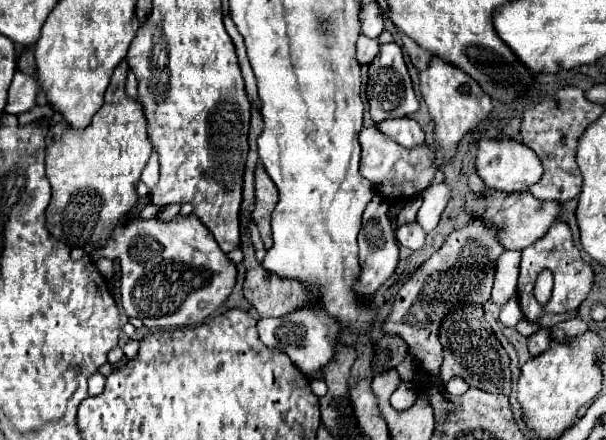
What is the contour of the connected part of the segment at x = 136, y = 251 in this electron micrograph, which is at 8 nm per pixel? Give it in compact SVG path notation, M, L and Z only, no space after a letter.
M194 213L188 217L176 215L172 221L162 221L158 217L122 221L106 243L96 248L96 253L98 257L122 263L122 307L128 317L138 317L150 329L176 329L202 323L222 305L236 283L234 263L228 261L226 253L222 253L214 237L204 229Z

